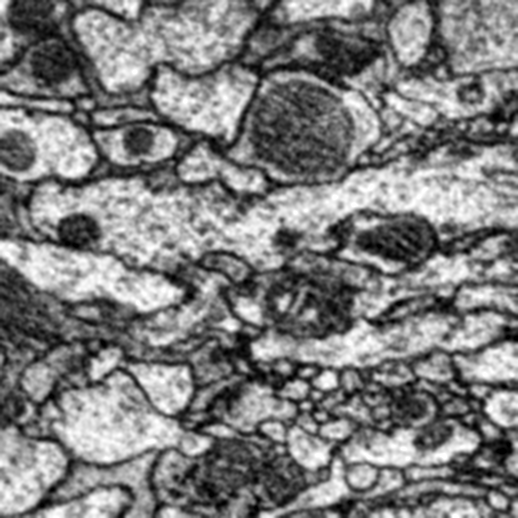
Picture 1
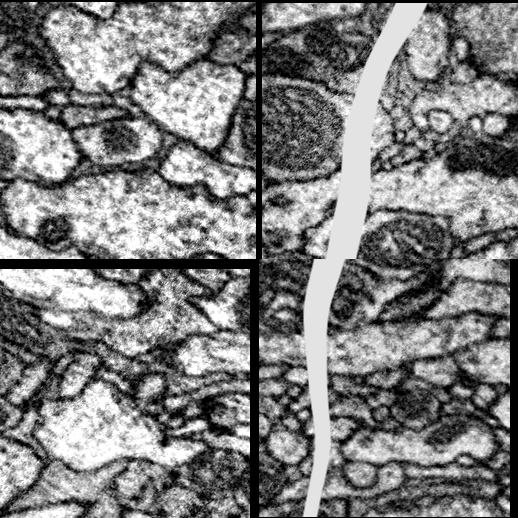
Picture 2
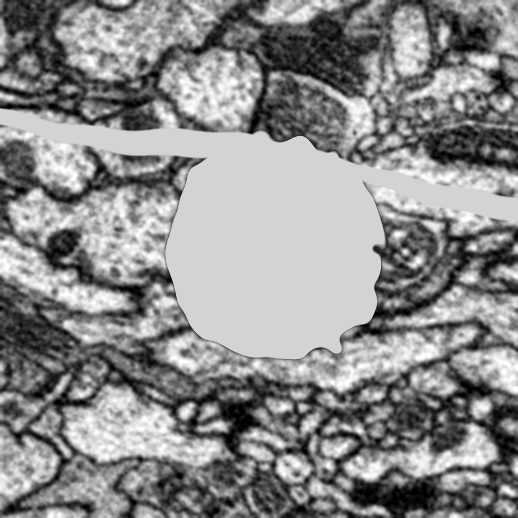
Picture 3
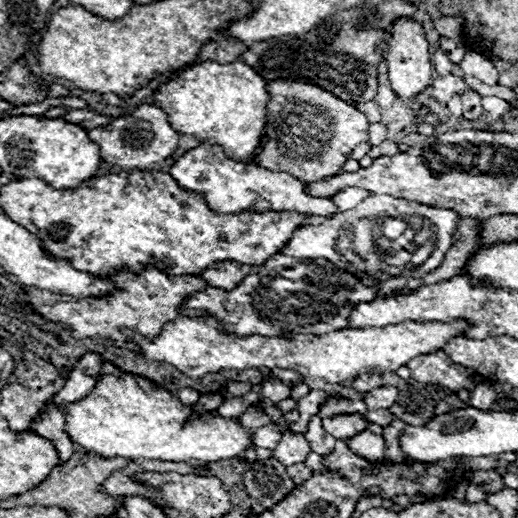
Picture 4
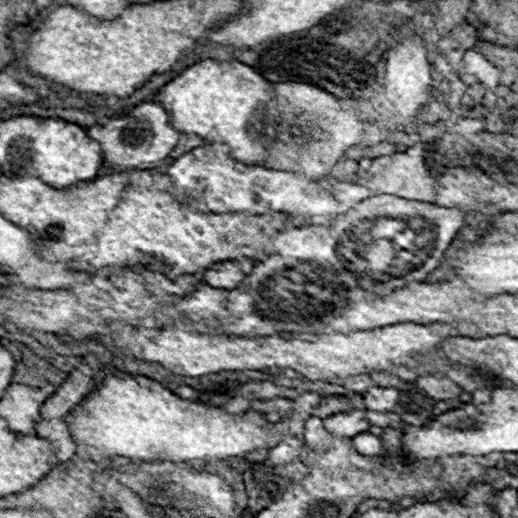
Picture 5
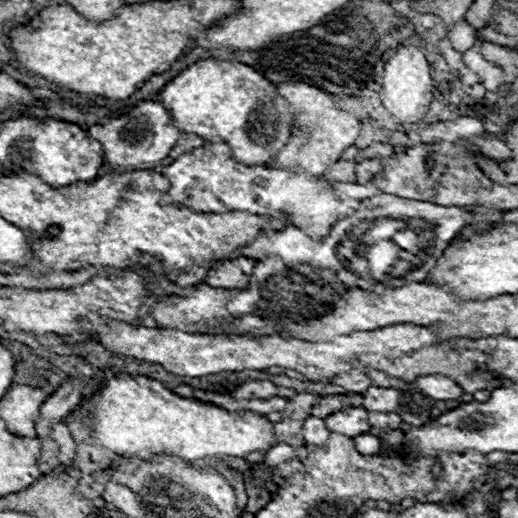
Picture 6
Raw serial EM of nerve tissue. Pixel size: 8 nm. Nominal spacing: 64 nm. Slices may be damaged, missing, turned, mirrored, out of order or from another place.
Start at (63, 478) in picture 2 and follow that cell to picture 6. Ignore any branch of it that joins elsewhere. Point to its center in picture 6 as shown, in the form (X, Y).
(51, 500)

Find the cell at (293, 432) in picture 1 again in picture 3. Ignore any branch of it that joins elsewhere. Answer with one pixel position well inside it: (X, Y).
(292, 468)

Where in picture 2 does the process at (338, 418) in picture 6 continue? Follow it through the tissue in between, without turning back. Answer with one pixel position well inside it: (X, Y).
(341, 429)

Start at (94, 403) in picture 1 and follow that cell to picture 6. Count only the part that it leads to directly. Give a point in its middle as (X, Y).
(135, 417)

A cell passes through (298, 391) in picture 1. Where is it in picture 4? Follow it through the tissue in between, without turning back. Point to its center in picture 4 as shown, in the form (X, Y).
(274, 391)

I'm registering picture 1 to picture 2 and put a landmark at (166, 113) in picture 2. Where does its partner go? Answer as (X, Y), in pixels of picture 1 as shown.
(184, 114)

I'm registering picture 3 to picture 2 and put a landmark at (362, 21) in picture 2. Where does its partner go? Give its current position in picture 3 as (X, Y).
(370, 15)

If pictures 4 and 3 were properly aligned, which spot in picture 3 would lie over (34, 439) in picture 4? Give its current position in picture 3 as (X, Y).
(34, 441)

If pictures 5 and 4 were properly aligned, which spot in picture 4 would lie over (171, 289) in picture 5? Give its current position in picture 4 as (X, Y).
(171, 289)

